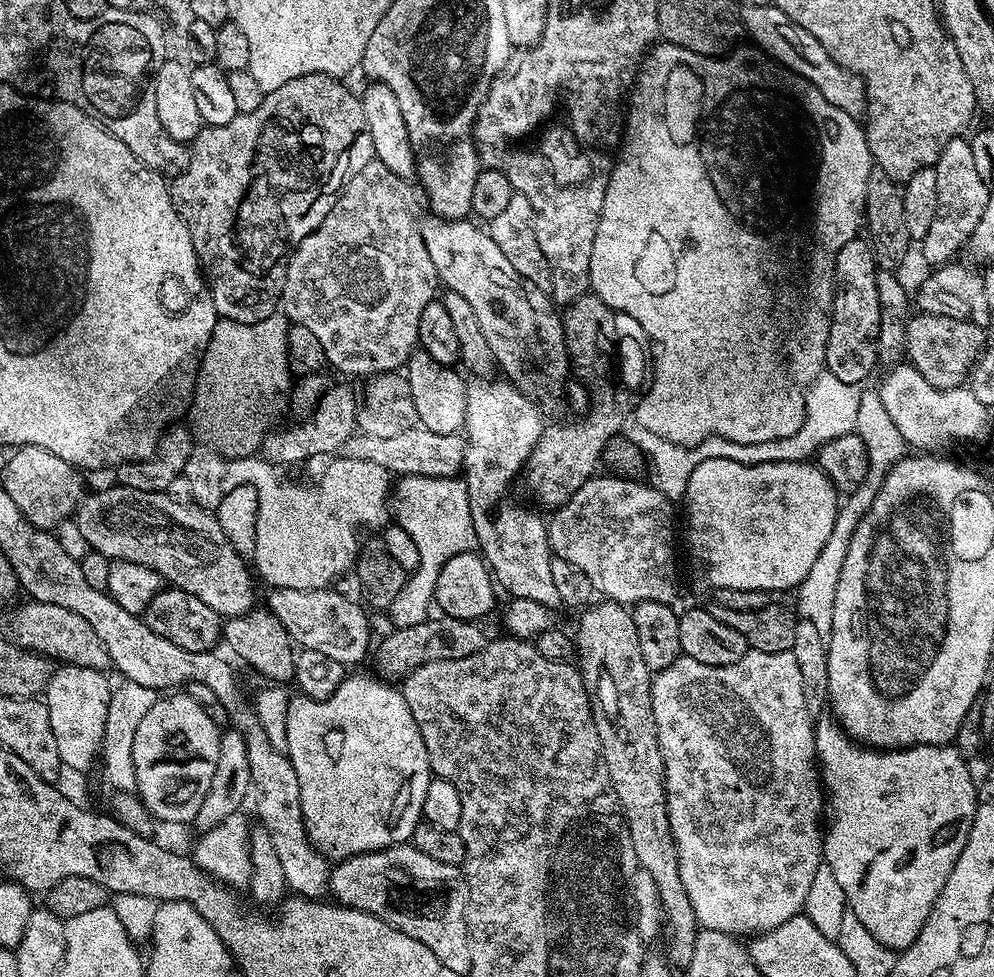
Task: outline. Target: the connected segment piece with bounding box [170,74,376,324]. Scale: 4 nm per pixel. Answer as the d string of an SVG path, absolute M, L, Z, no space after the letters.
M306 74L302 78L293 78L283 86L278 86L278 90L265 92L262 106L258 106L258 110L250 110L250 114L237 112L234 122L226 122L226 126L205 126L192 141L190 166L186 166L182 174L174 177L170 191L182 222L186 222L186 230L190 230L200 270L204 273L208 289L212 291L217 317L243 324L257 324L277 315L282 304L286 270L292 251L300 245L302 238L309 236L319 226L322 218L326 218L326 214L330 214L334 202L340 197L350 178L354 178L354 174L358 174L362 166L366 166L374 159L376 155L374 138L370 138L370 126L366 126L366 114L362 110L360 96L352 93L343 83L347 84L332 74Z

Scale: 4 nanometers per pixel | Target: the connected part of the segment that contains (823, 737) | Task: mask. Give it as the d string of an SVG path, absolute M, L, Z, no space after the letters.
M824 714L815 721L816 731L816 759L822 777L823 787L826 789L826 816L832 821L827 821L824 832L823 863L834 870L834 878L842 886L842 894L846 894L846 902L849 909L858 916L858 921L866 926L870 934L874 936L886 948L903 950L909 948L918 938L922 926L926 926L926 918L930 918L930 910L938 902L938 894L942 894L942 886L946 886L946 878L950 878L950 870L954 870L954 862L958 862L958 854L966 846L966 838L970 834L970 826L976 817L978 803L978 784L972 781L972 772L968 769L969 761L963 752L955 746L946 744L916 744L912 748L897 748L895 750L873 750L856 743L852 737L844 733L843 728L836 723L831 715Z

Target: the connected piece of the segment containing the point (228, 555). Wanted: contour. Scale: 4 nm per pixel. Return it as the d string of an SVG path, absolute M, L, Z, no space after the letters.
M111 486L105 492L85 495L74 521L89 549L113 560L125 560L154 570L171 587L202 598L222 618L252 611L256 603L253 573L235 552L211 512L191 503L179 504L163 492L139 492Z

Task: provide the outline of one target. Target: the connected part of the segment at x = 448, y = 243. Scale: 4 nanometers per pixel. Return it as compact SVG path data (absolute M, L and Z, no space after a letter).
M429 215L421 219L422 242L426 242L426 250L430 254L430 262L434 262L436 279L447 291L462 294L466 302L470 302L474 315L478 317L478 326L482 330L482 338L486 338L486 346L490 346L492 358L497 369L500 368L508 383L535 400L541 406L560 404L564 398L564 388L570 379L568 351L564 341L564 322L557 305L545 289L534 282L522 278L514 266L502 254L498 242L494 242L491 231L480 228L479 223L471 219L442 220L438 216Z

